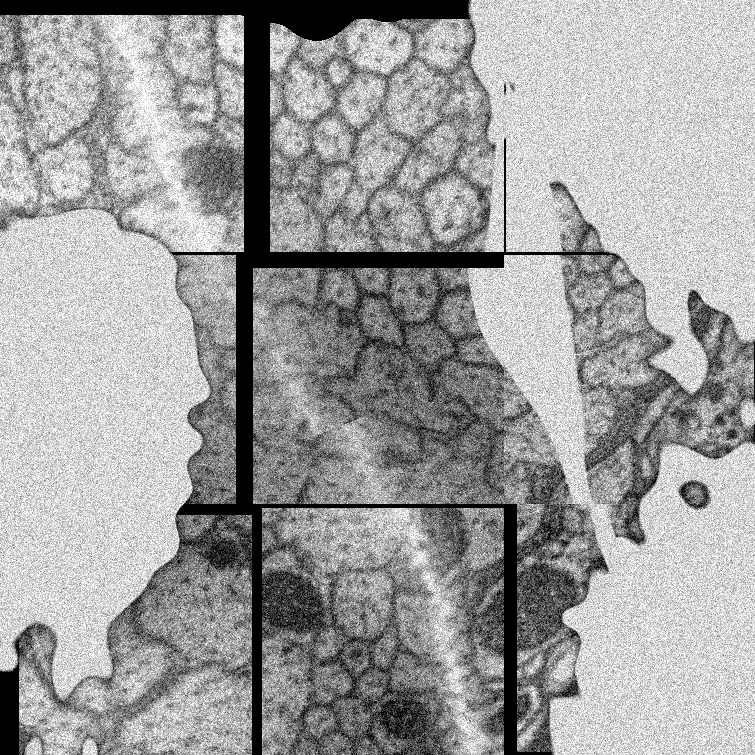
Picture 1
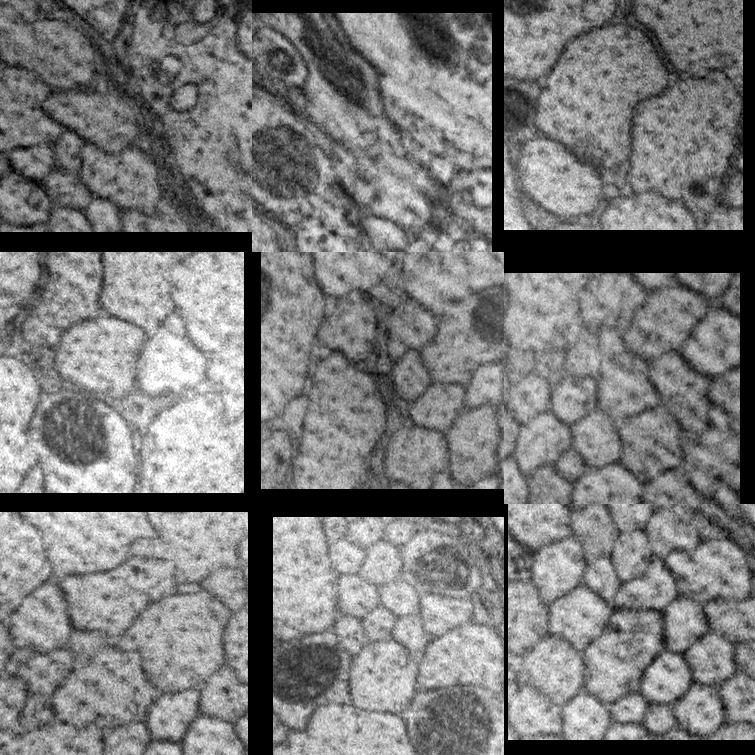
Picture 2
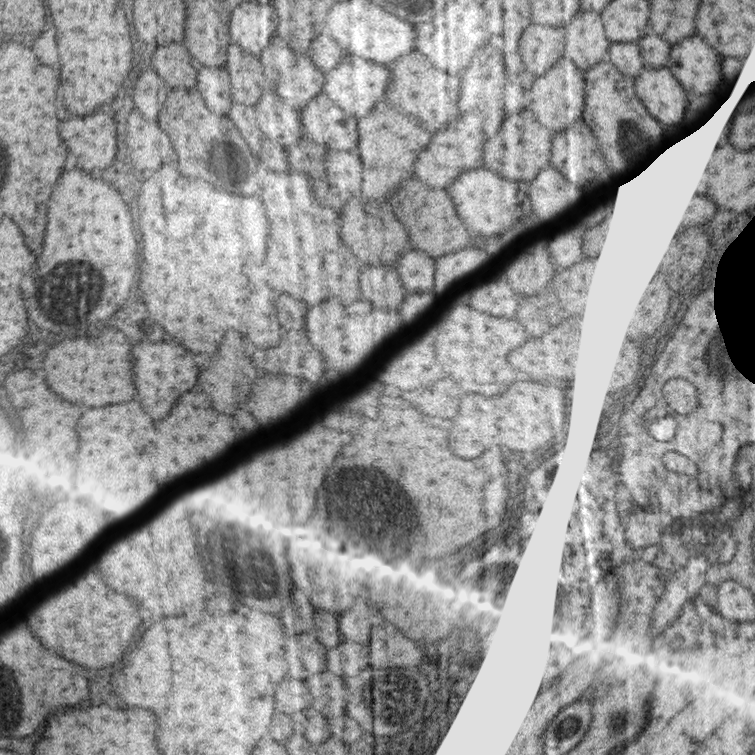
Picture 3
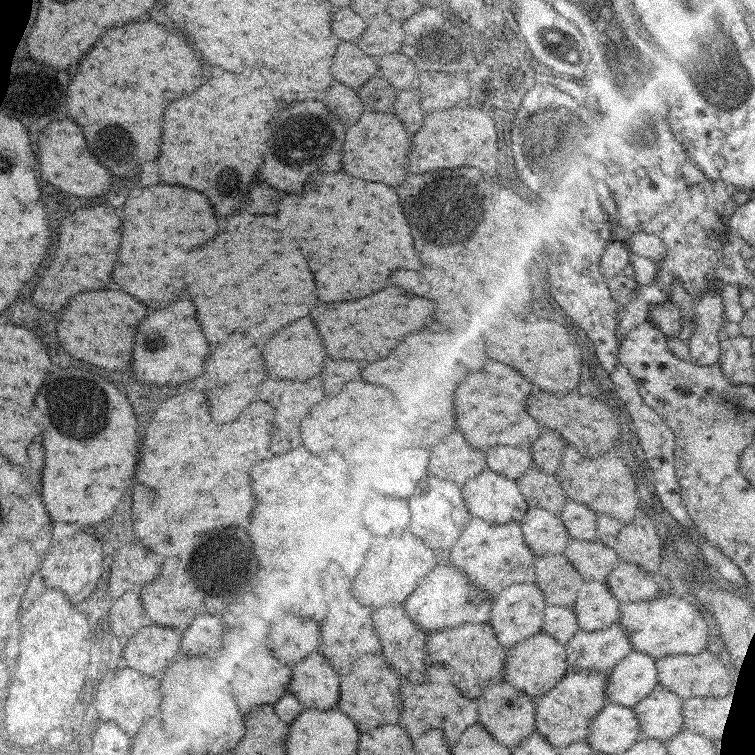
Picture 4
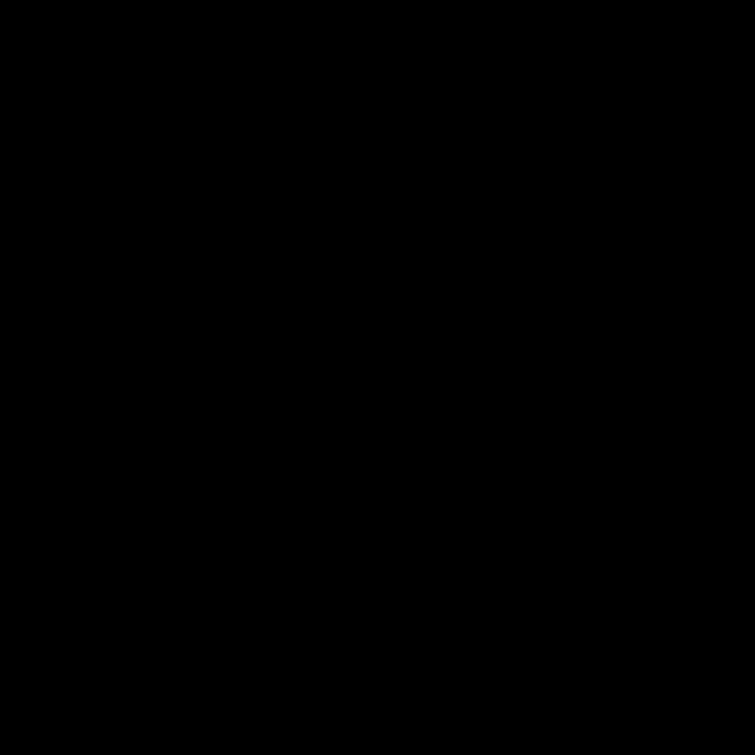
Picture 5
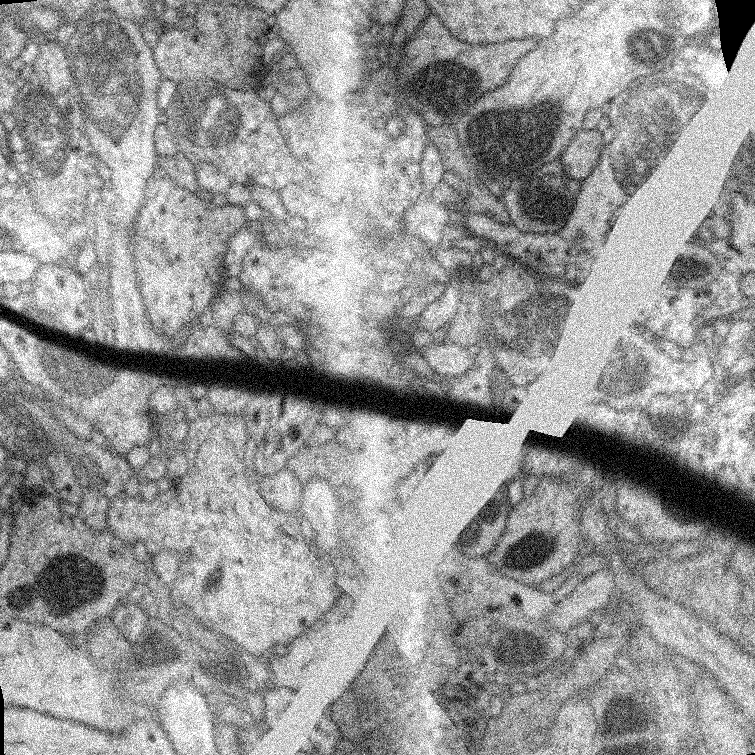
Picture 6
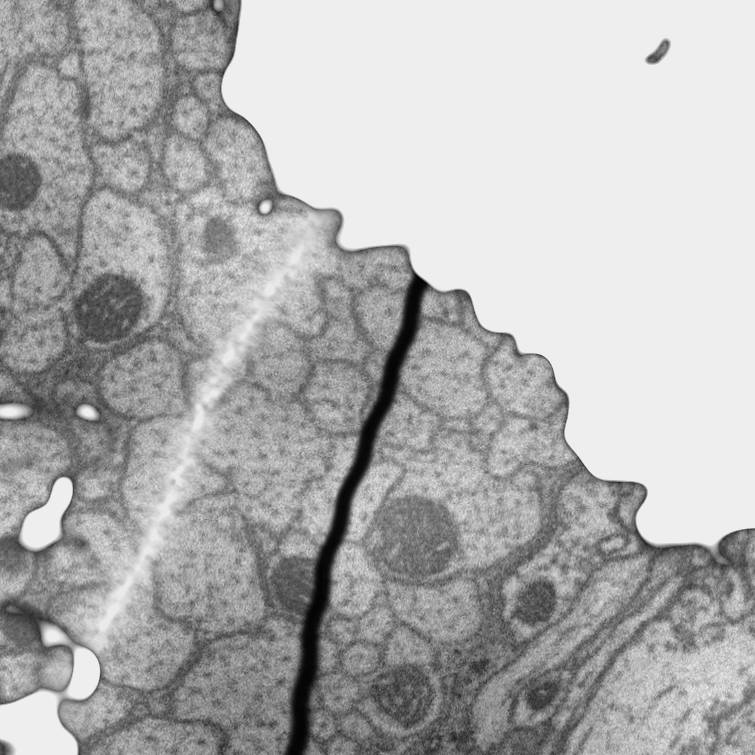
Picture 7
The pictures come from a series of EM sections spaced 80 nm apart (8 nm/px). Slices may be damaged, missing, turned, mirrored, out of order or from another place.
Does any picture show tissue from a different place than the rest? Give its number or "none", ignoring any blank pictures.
6

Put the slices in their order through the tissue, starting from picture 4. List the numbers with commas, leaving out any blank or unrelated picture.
4, 1, 2, 3, 7

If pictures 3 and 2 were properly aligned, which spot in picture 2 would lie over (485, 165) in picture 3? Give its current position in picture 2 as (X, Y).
(721, 375)

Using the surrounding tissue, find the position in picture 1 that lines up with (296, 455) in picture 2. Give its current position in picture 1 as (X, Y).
(24, 43)

